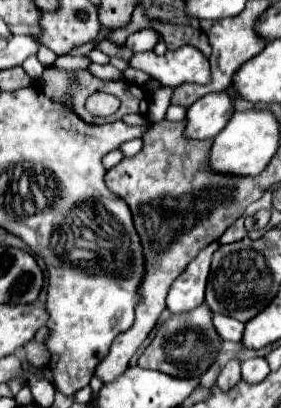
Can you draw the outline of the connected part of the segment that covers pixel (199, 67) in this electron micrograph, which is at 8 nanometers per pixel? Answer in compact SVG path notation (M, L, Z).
M184 45L173 51L167 50L161 56L154 51L134 53L128 65L170 87L178 87L182 83L206 85L210 81L210 65L206 55L191 45Z

